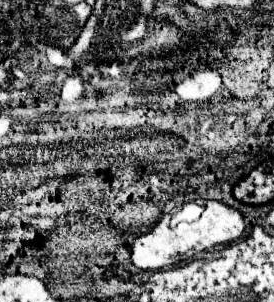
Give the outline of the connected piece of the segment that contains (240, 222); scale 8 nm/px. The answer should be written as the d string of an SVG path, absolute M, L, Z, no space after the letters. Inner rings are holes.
M205 200L203 206L197 202L191 202L179 210L173 210L173 214L163 216L153 226L153 230L149 230L147 234L131 242L131 248L129 248L131 264L141 270L165 270L217 244L229 244L239 240L243 236L243 230L245 230L243 216L237 210L225 206L223 202Z

